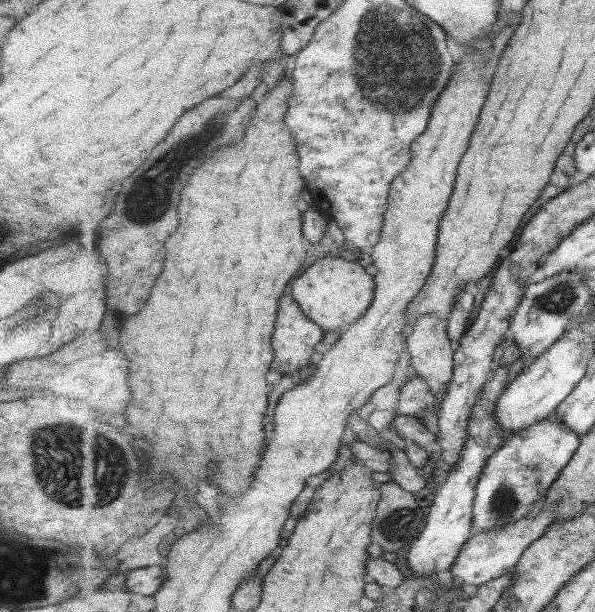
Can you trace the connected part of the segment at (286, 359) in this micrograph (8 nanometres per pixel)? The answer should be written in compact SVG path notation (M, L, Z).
M291 296L281 298L281 308L277 317L277 327L273 335L273 351L275 358L271 371L278 371L282 375L294 373L299 369L308 367L314 353L314 347L323 341L325 329L312 321L301 308L301 305Z

